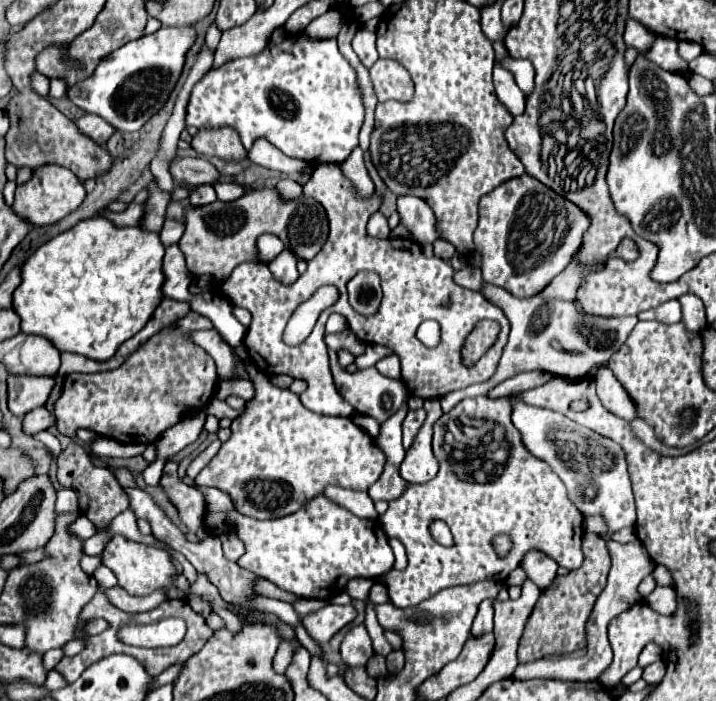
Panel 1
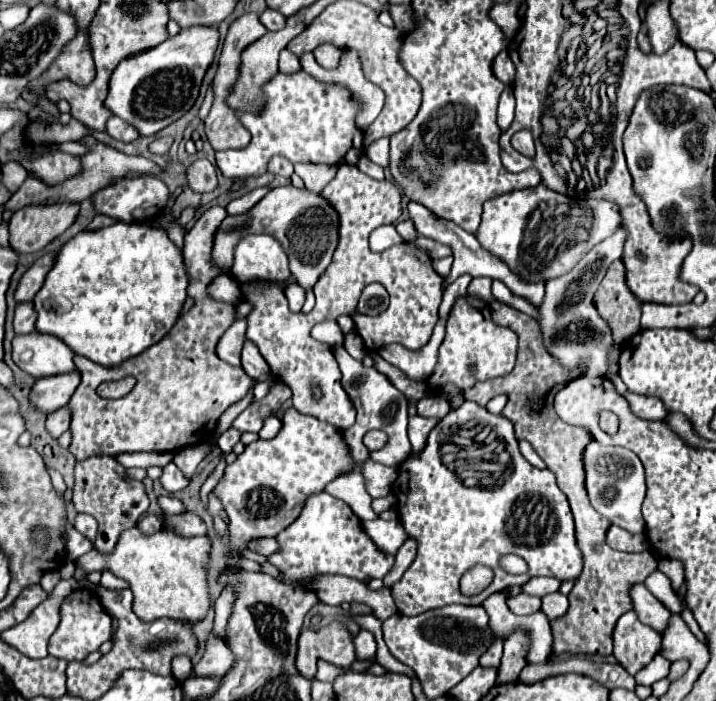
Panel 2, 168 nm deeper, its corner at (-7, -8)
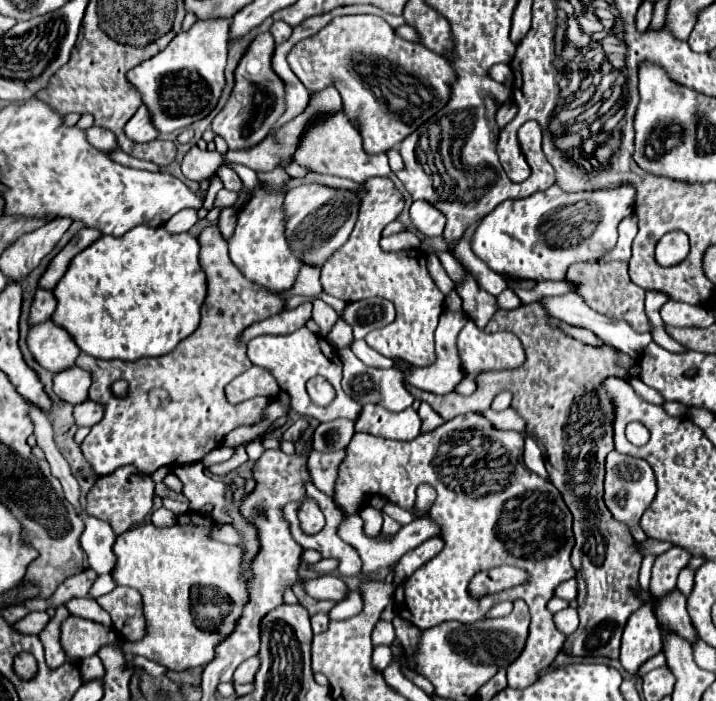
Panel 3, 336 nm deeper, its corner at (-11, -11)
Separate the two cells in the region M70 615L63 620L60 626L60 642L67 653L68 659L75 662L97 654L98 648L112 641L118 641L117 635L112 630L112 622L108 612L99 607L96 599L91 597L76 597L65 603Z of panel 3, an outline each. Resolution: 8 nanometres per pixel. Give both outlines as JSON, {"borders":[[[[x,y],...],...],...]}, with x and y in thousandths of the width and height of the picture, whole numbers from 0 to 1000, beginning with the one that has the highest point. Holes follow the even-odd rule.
{"borders":[[[[106,852],[91,860],[91,867],[95,869],[98,877],[110,879],[119,882],[126,887],[134,887],[142,893],[156,894],[156,887],[151,873],[144,872],[144,867],[138,866],[134,854],[127,852]]],[[[96,877],[84,893],[84,916],[95,940],[105,944],[135,933],[145,919],[165,914],[156,894],[126,887],[110,879]]]]}

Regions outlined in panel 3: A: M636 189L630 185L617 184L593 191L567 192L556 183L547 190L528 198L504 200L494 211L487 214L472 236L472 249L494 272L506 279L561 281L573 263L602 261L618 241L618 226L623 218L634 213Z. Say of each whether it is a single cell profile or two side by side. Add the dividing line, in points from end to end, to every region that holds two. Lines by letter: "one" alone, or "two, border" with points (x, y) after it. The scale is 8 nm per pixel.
A: one

